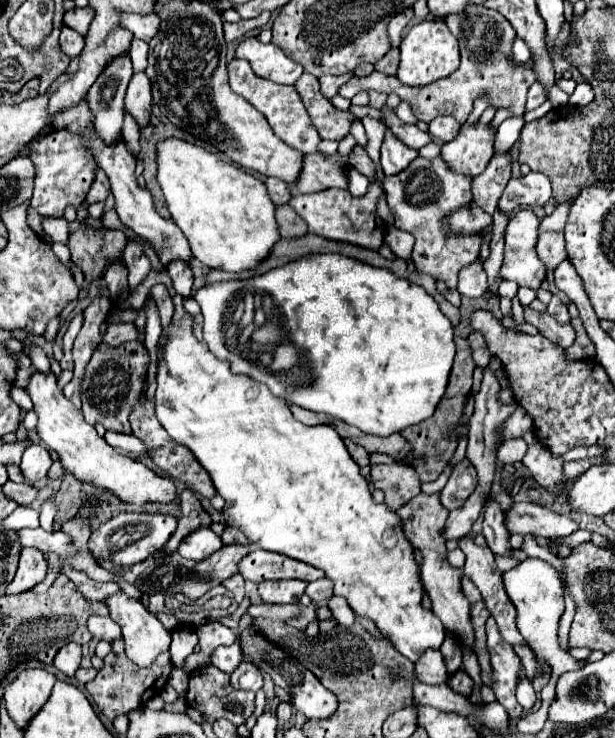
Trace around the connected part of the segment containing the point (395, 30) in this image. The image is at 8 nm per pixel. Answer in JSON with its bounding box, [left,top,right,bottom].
[389,9,413,47]

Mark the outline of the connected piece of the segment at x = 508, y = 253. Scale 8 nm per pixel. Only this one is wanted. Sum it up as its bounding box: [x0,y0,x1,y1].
[503,209,545,291]

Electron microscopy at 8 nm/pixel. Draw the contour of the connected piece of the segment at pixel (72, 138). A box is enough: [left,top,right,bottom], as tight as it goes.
[29,131,99,217]

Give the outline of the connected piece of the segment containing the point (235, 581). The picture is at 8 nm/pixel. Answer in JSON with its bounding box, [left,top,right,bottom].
[223,575,245,603]

